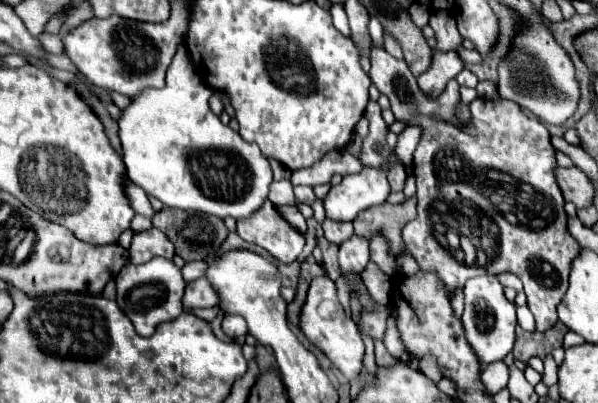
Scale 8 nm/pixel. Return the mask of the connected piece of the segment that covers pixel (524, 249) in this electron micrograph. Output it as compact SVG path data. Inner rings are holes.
M372 42L370 62L370 80L380 94L388 96L396 120L418 124L424 130L414 152L418 216L402 230L406 248L420 270L434 270L450 298L454 298L456 290L464 288L468 278L512 272L524 284L536 328L540 332L552 328L558 322L556 306L568 290L570 268L580 254L580 246L566 228L564 198L554 178L554 146L550 144L550 134L544 124L522 112L514 102L476 98L470 104L472 122L460 126L454 114L460 102L456 80L450 80L446 90L430 102L420 92L404 60L390 56ZM454 150L460 154L462 162L466 162L466 174L462 174L458 182L454 182L454 166L450 168L450 164L454 164ZM488 168L500 170L502 174L498 174L496 184L486 178L480 188L476 188L472 180L476 176L484 178Z

